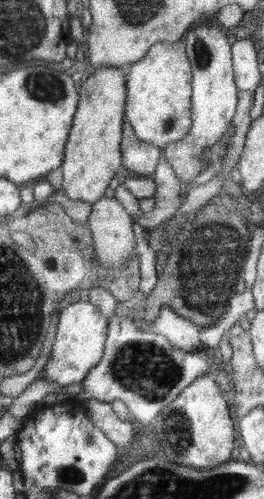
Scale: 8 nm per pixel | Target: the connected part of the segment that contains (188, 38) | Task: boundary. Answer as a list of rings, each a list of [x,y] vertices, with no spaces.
[[[205,21],[194,24],[182,39],[191,73],[191,124],[184,139],[165,144],[159,148],[159,154],[165,156],[176,178],[185,187],[200,171],[205,170],[203,152],[218,143],[218,140],[222,140],[222,136],[229,132],[235,115],[239,90],[233,81],[231,50],[226,39],[224,29],[214,28],[212,24],[206,24]]]

